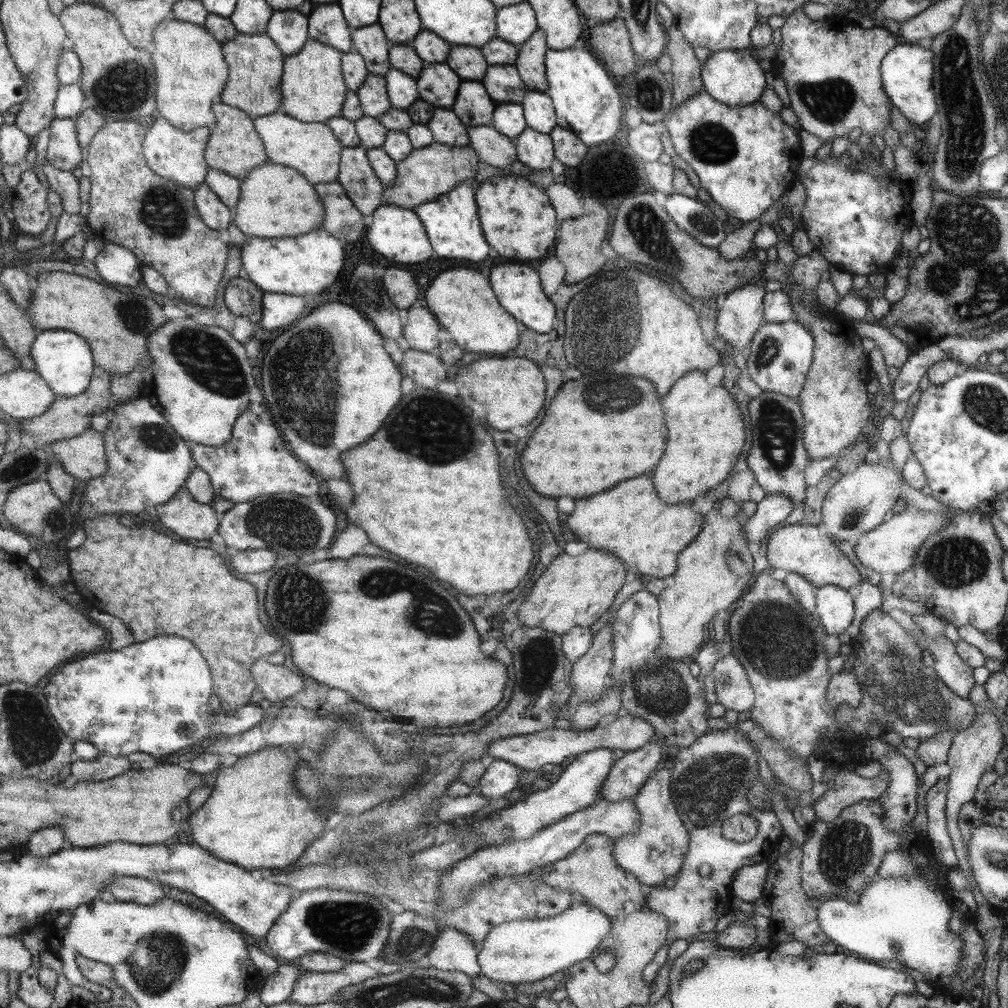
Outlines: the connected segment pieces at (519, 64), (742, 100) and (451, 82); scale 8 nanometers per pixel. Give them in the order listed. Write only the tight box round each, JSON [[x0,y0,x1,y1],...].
[[512,29,548,92],[700,49,765,106],[416,63,461,109]]

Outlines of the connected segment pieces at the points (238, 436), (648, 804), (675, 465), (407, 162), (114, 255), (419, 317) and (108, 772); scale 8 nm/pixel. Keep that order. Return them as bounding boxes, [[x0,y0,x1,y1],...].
[[189,411,317,504],[613,768,689,888],[651,370,745,504],[383,140,479,209],[94,241,139,286],[403,308,437,352],[71,754,131,782]]

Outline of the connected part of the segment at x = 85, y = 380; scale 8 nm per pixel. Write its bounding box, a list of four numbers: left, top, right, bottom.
[32,330,96,397]

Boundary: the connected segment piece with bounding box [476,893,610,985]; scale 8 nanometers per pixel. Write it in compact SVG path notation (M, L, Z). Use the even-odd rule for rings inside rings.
M572 893L571 906L558 915L544 919L517 919L491 927L485 940L479 945L480 951L476 956L481 968L480 974L495 982L518 985L552 977L577 962L585 961L589 954L596 952L601 940L607 938L610 924L609 919L600 910L579 901L580 896Z

